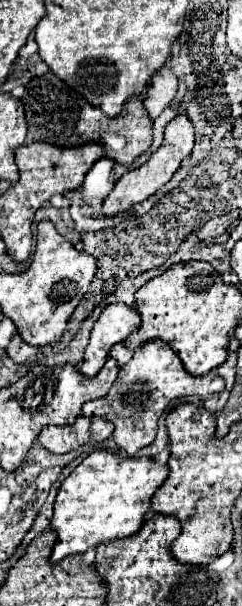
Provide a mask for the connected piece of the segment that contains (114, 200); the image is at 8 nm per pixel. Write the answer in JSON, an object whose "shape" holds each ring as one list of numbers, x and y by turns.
{"shape":[[186,116,174,118,174,120,166,126,162,146,150,156,150,160,148,160,146,164,142,164,140,168,128,170,128,172,116,182,116,186,112,188,112,192,108,194,108,198,106,198,104,204,102,204,102,212,112,212,112,214,116,216,118,210,126,210,128,206,134,206,134,204,146,200,148,196,152,196,156,190,160,190,160,188,174,176,174,172,178,170,182,158,192,152,192,146,194,146,194,128,192,128,190,120,188,120]]}

